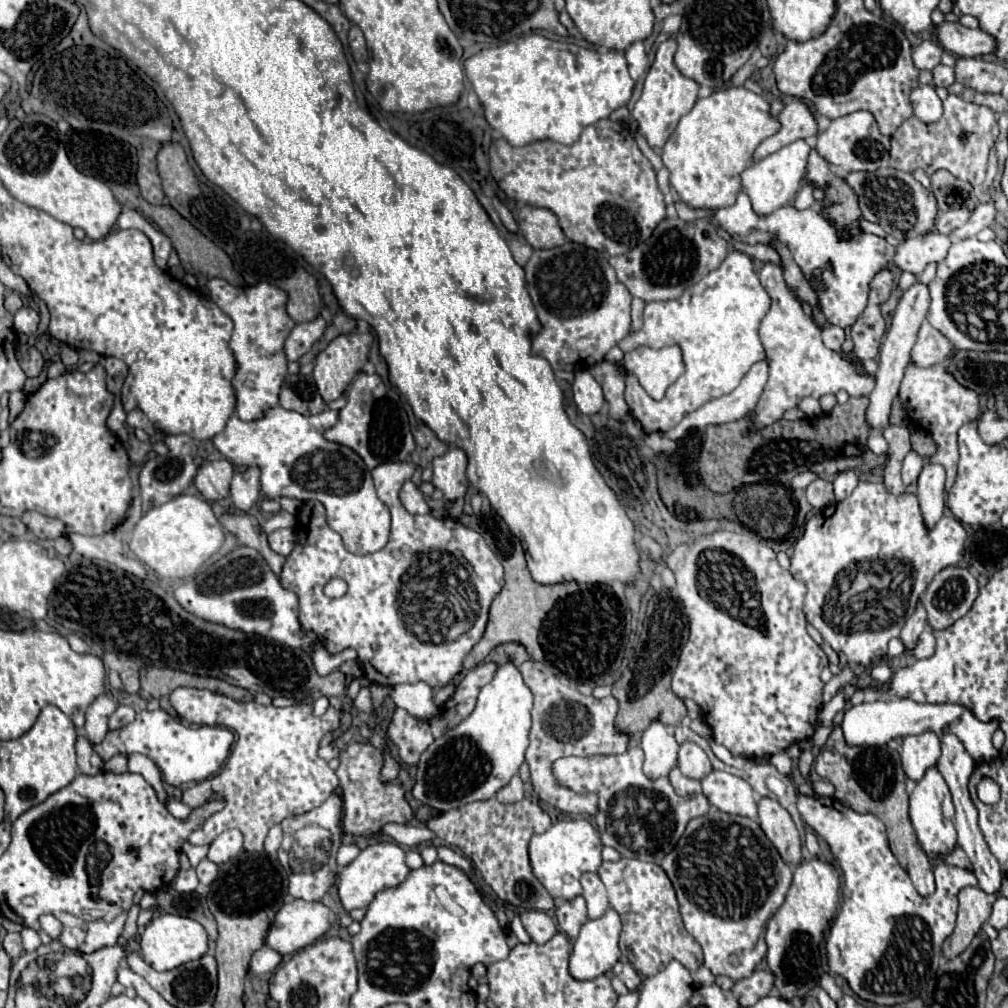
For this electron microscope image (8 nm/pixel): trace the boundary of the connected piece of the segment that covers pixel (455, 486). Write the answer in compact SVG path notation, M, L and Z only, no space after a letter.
M452 446L446 454L432 460L432 484L444 492L446 500L458 500L466 494L466 462L466 454L456 446Z

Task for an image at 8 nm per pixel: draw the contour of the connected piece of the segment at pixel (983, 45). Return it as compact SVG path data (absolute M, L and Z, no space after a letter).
M942 22L932 28L932 34L938 38L944 50L954 56L982 56L994 52L994 40L982 32L962 26L960 22Z

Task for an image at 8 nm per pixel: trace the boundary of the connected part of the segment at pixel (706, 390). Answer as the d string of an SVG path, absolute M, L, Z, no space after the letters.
M730 252L726 256L726 260L710 274L706 274L700 284L694 286L694 292L688 290L684 292L678 300L666 300L666 302L648 302L644 308L644 326L640 332L626 336L618 348L622 350L632 350L636 346L650 346L650 348L664 348L664 346L672 346L676 344L682 350L682 358L686 364L686 372L668 388L666 396L662 400L654 400L652 396L648 396L648 392L642 388L642 384L638 382L638 378L634 374L626 374L626 404L632 412L632 416L642 424L644 432L664 432L674 428L686 412L694 412L696 408L700 408L702 404L706 404L708 400L720 398L728 392L732 392L740 380L744 378L744 374L758 362L766 358L764 346L760 342L758 336L758 328L762 318L766 316L766 312L770 310L770 296L768 292L762 288L758 274L754 272L754 264L752 260L744 254L744 252Z

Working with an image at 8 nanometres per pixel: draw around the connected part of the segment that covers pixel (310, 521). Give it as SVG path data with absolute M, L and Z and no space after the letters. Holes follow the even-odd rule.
M386 462L372 470L374 486L378 498L392 512L392 532L388 544L366 556L354 556L342 544L342 538L326 524L326 508L314 502L302 502L296 516L296 536L298 544L288 556L280 582L284 588L292 590L300 600L300 624L306 632L318 634L322 646L330 654L340 654L346 648L354 648L358 652L358 660L362 662L362 670L366 678L372 668L380 672L384 678L368 678L372 684L396 686L406 682L426 682L432 688L442 688L462 670L464 656L472 650L472 646L482 638L488 608L498 590L502 588L502 564L488 548L482 536L458 520L434 518L434 516L414 516L410 514L398 500L400 488L404 480L410 480L414 474L412 462ZM340 578L348 584L348 592L342 598L324 596L322 588L332 580Z

